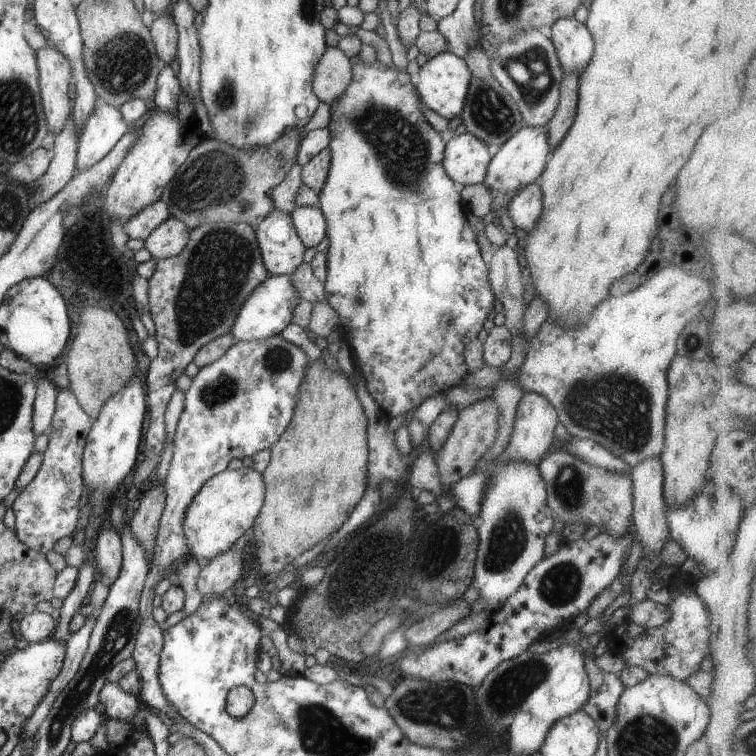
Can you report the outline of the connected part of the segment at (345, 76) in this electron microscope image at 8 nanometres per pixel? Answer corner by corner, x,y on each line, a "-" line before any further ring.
327,47
313,68
311,87
320,102
331,105
345,91
351,77
350,60
336,47

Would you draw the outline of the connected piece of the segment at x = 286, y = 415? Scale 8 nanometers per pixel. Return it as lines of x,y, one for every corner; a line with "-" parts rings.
279,335
253,341
236,341
220,358
199,369
199,372
191,379
191,385
184,391
183,412
179,416
177,428
173,434
173,454
164,483
164,508
155,540
152,566
148,568
144,578
144,586
138,603
141,623
135,634
134,648
130,656
140,679
139,696
141,699
145,701
150,710
159,716
168,717
166,721
169,722
170,719
170,723
178,727
177,732
182,737
191,738
198,744
203,744
203,740
210,737
195,729
176,712
176,709
165,699
158,680
158,661
163,645
163,627
158,625
151,616
153,588
159,580
163,579
164,572
175,571
177,562
188,558
188,551
182,536
182,518
187,506
201,486
216,473
226,470
233,458
251,457
254,453
270,449
279,440
291,421
295,409
295,398
298,394
297,386
304,376
307,362
309,359
300,348
286,342

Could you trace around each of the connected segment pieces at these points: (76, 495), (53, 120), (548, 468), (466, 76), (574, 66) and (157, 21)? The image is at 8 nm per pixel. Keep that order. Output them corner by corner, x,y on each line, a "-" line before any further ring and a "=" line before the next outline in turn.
68,389
58,390
54,403
54,414
47,430
49,442
42,453
40,468
10,507
15,515
15,535
22,544
25,544
25,547
46,554
57,540
74,535
79,512
77,504
79,504
83,486
81,477
82,453
91,424
92,421
81,410
73,394
=
47,45
34,52
42,110
45,114
48,132
57,135
68,120
71,108
67,87
70,85
70,65
51,46
=
553,448
539,461
537,470
546,484
546,501
553,520
563,524
583,521
588,527
599,528
600,533
612,538
627,533
631,522
633,488
630,472
609,472
605,468
592,467
562,448
=
444,51
429,57
419,68
419,74
416,77
417,84
415,84
416,94
429,111
450,121
462,111
471,76
461,57
457,57
450,51
=
572,17
555,20
547,30
564,73
581,73
591,59
594,44
583,23
=
171,11
155,17
148,30
159,59
163,63
169,63
176,57
178,42
178,31

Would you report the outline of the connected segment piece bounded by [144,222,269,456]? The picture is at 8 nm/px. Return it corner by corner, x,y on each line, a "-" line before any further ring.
214,223
191,228
185,247
173,257
156,261
155,271
147,280
148,312
154,323
154,340
157,342
157,356
149,362
145,376
145,403
147,406
147,432
145,448
157,456
164,448
164,411
171,394
176,390
175,380
186,366
193,361
195,352
207,342
226,334
239,308
255,288
269,276
262,264
254,228
247,224

